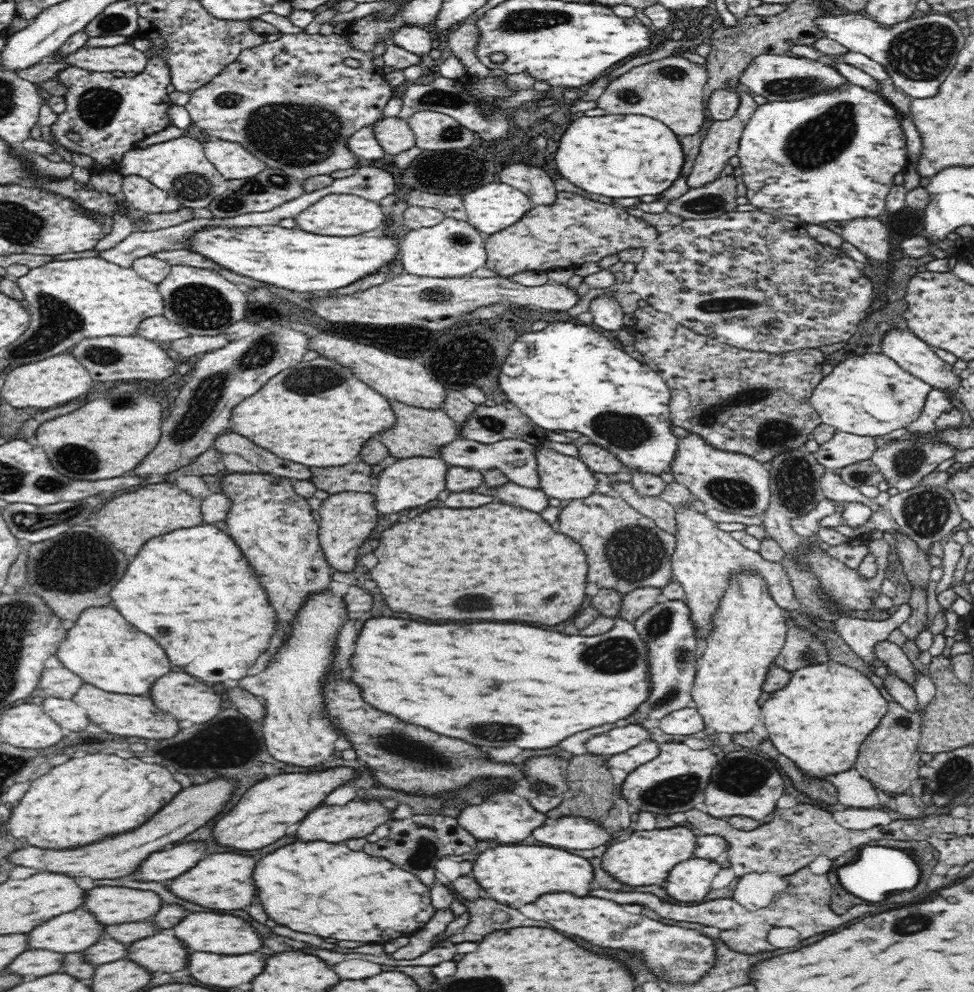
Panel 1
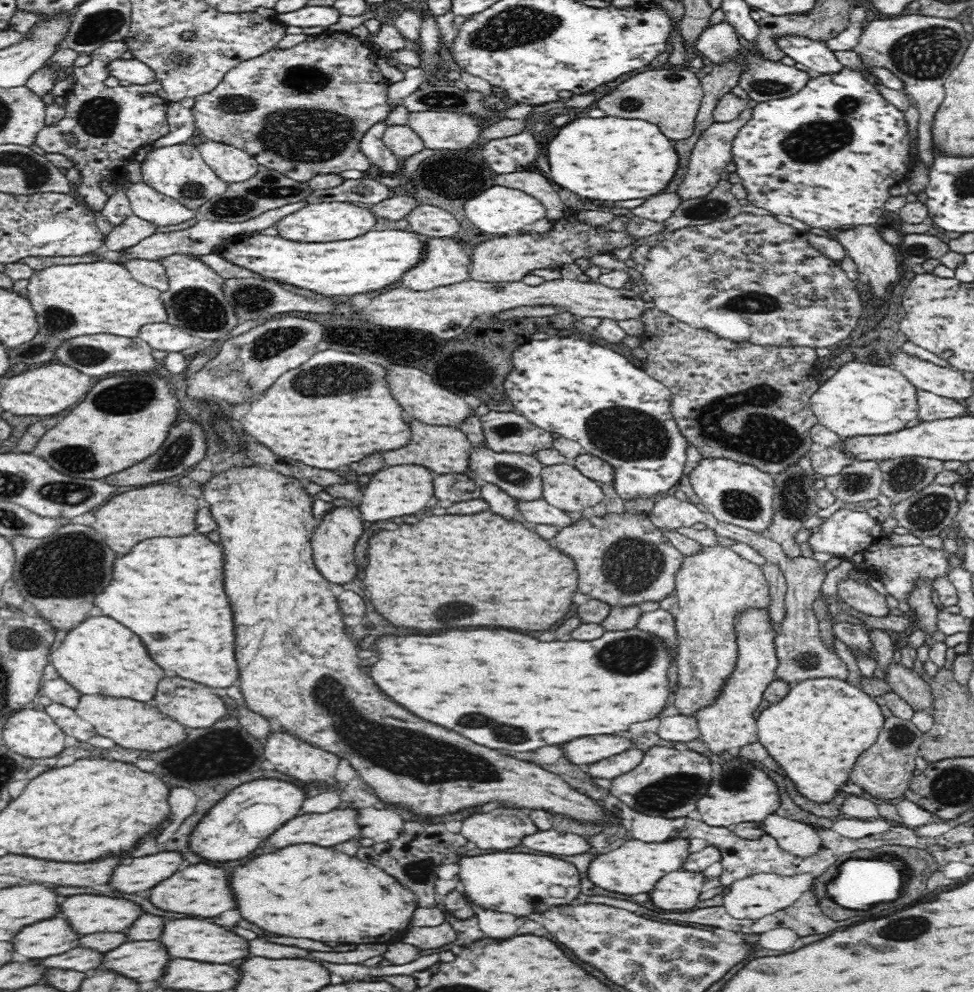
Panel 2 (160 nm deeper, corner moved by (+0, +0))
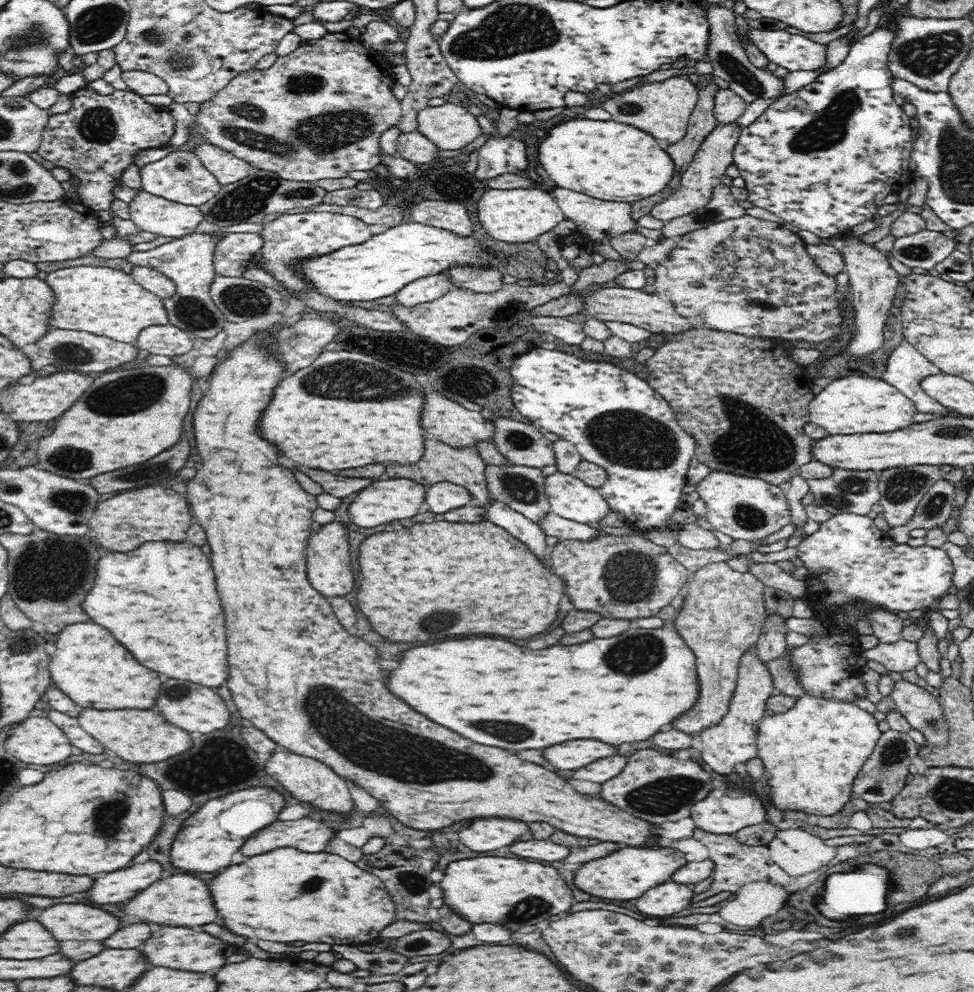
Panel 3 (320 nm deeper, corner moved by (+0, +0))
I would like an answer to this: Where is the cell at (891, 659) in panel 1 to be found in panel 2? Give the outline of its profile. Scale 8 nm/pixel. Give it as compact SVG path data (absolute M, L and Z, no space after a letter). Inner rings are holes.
M892 661L886 678L892 691L918 710L930 710L933 696L928 681L924 681L913 669L908 669L900 663Z

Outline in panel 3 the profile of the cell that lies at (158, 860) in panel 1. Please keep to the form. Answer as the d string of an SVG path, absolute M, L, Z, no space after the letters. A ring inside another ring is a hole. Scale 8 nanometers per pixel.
M157 861L134 863L131 867L94 876L93 885L86 891L85 897L93 905L124 902L163 878L162 875L162 865Z

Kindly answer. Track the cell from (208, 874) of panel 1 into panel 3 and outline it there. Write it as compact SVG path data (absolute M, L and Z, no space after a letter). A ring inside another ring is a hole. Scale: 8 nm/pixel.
M175 874L153 882L148 888L136 893L121 911L128 916L136 916L138 923L162 924L162 926L203 926L216 920L216 910L208 894L206 882L192 874Z

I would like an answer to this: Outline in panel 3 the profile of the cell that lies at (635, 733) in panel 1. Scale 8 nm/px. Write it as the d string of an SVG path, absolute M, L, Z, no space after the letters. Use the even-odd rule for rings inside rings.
M576 740L576 742L564 742L544 748L542 754L558 770L576 770L594 760L616 754L616 748L596 740Z

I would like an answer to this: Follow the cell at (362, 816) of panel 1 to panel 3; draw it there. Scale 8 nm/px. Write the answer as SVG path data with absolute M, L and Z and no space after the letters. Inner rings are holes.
M309 817L292 822L272 822L272 826L266 826L248 838L240 852L244 856L258 856L284 846L292 846L302 852L322 852L328 848L328 840L336 838L336 835L334 829L323 820L312 820Z

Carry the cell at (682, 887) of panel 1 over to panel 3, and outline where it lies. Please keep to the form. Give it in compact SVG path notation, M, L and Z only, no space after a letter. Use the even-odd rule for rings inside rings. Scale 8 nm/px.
M670 879L650 888L640 898L635 898L633 902L638 912L642 914L672 916L691 904L692 897L696 896L692 888L692 885L678 884Z

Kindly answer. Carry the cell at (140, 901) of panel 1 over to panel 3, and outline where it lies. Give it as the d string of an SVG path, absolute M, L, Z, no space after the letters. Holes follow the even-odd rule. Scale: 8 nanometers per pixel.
M59 903L38 916L38 922L60 942L106 940L123 926L122 920L99 905Z

